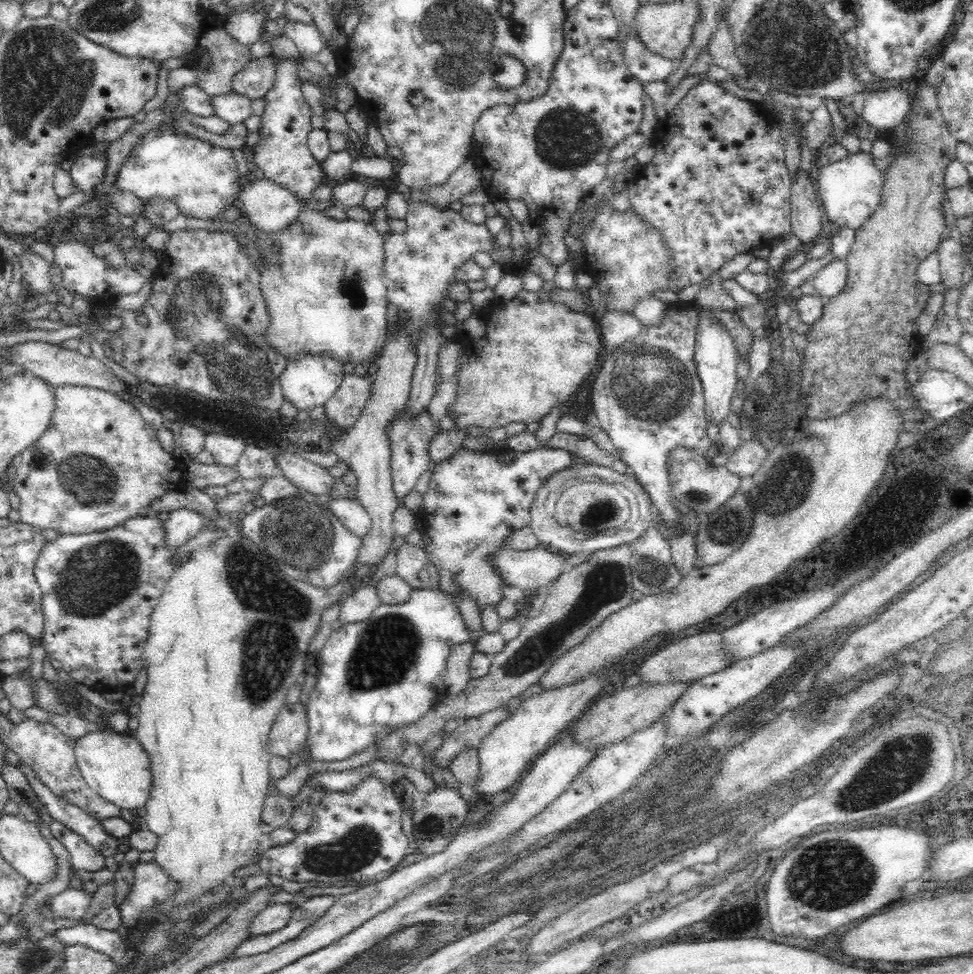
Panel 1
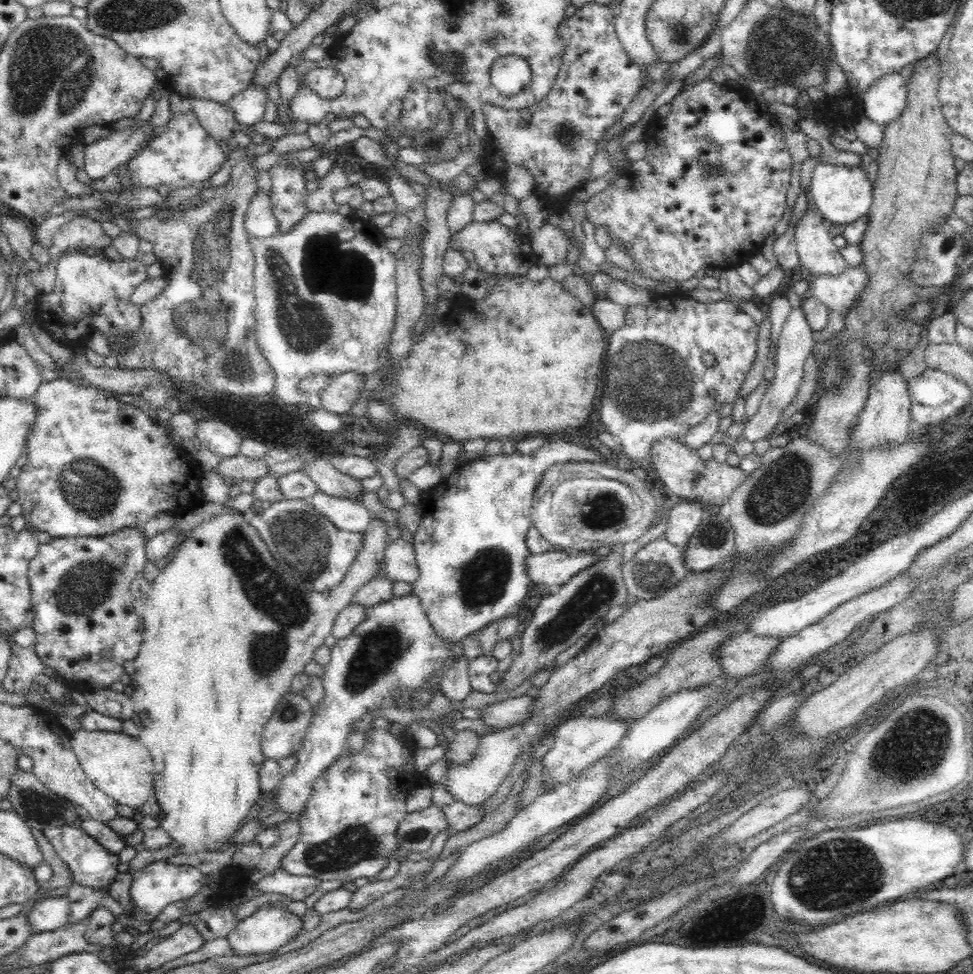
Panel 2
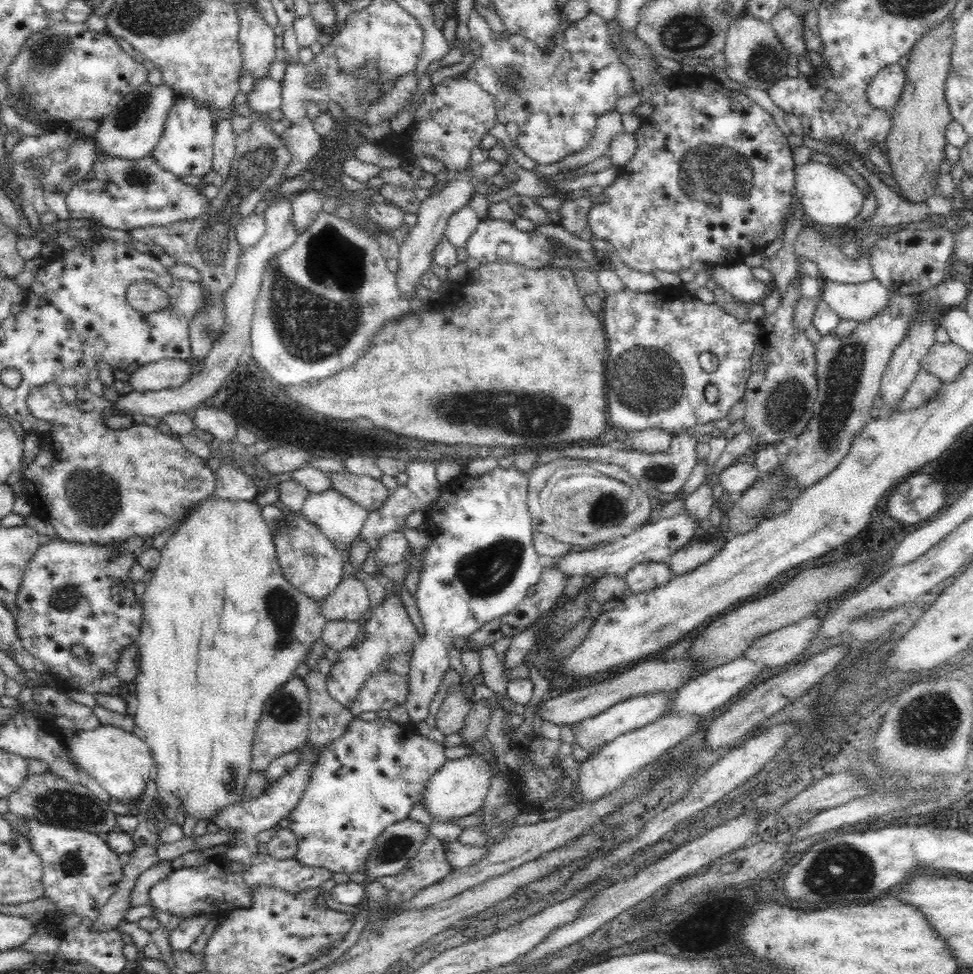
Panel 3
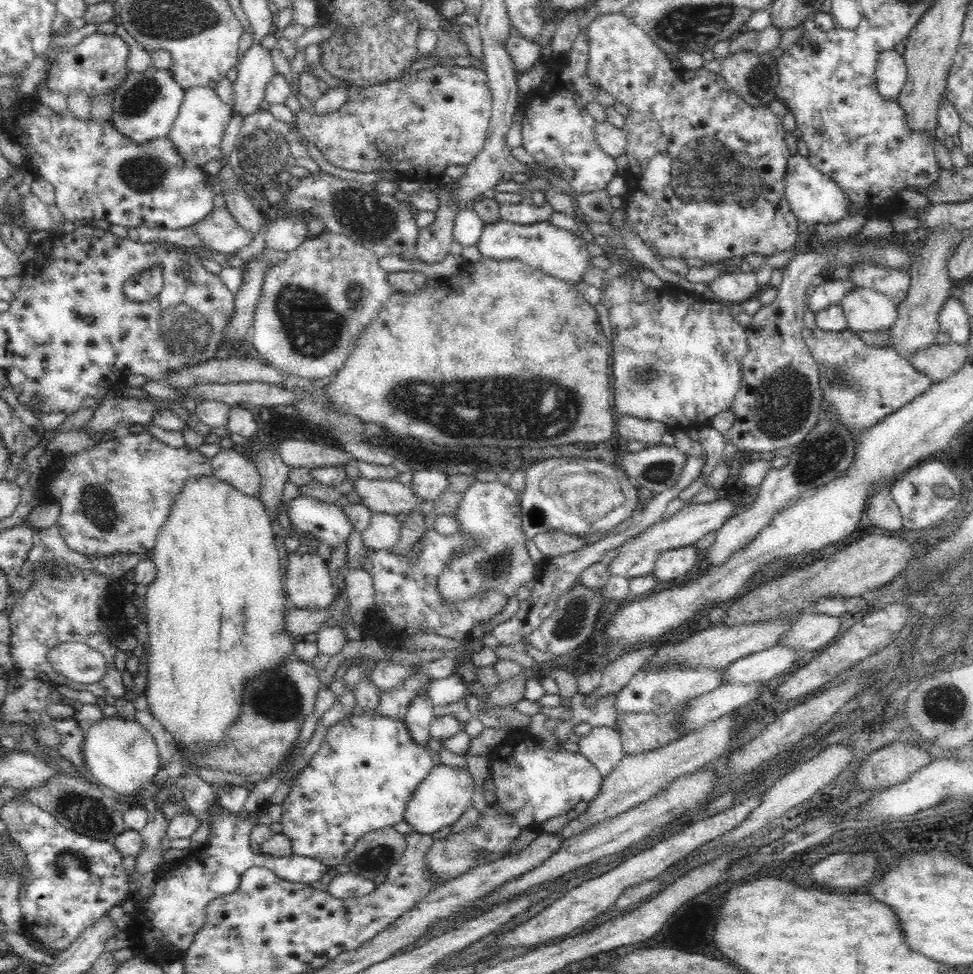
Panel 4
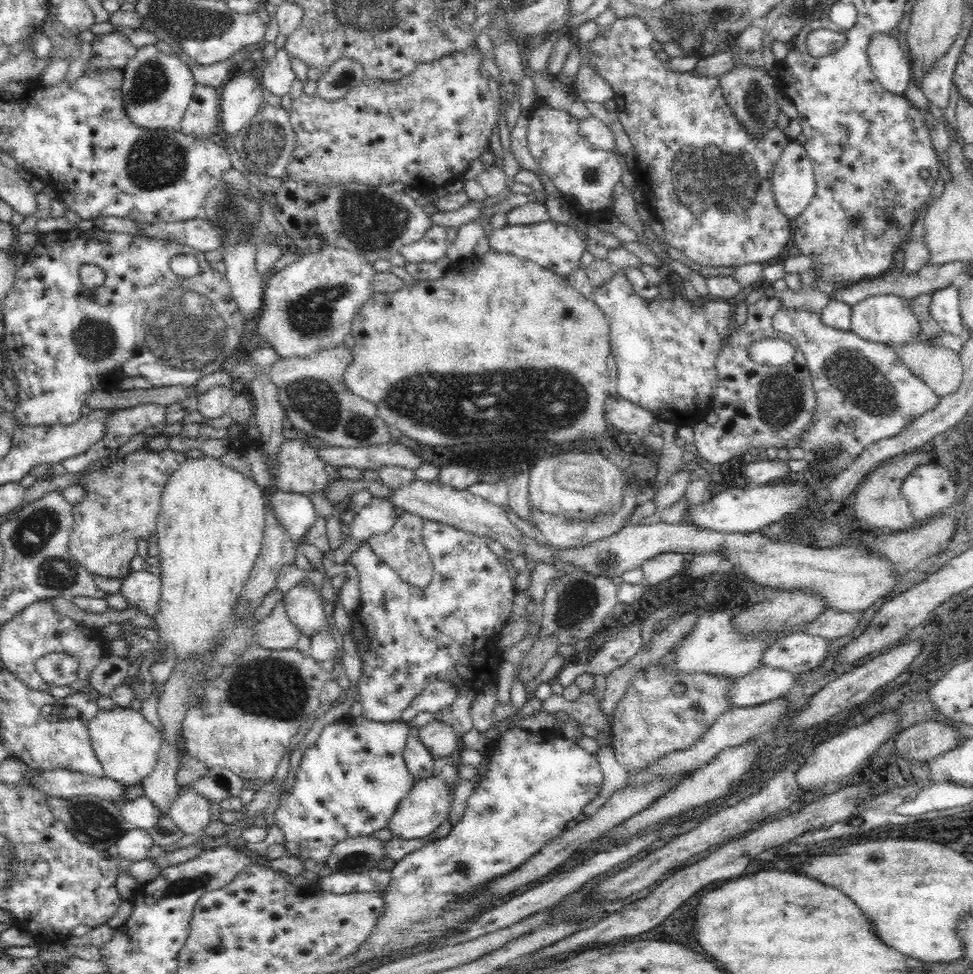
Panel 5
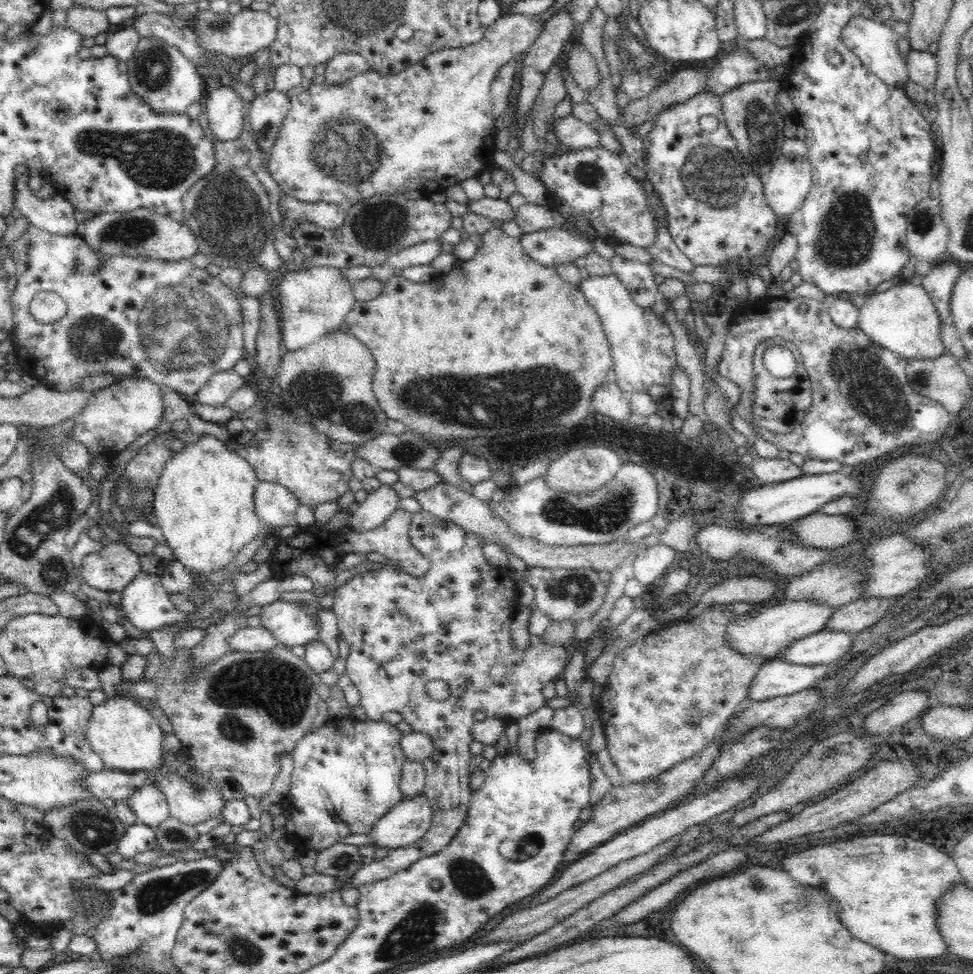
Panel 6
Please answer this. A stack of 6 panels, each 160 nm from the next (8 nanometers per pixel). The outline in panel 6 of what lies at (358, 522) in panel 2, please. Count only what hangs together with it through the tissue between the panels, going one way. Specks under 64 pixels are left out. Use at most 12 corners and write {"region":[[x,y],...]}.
{"region":[[258,482],[256,514],[272,527],[298,525],[302,505],[287,487]]}

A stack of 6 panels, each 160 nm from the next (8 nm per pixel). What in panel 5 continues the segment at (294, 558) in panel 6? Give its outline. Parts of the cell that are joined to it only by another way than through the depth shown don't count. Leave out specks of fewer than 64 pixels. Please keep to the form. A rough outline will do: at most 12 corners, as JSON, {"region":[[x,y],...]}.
{"region":[[404,511],[367,540],[402,585],[432,578],[422,517]]}

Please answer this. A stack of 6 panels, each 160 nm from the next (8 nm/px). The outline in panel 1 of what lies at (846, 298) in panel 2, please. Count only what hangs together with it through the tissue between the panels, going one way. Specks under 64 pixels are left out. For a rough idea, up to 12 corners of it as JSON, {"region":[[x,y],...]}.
{"region":[[846,258],[831,260],[810,280],[821,298],[846,286]]}

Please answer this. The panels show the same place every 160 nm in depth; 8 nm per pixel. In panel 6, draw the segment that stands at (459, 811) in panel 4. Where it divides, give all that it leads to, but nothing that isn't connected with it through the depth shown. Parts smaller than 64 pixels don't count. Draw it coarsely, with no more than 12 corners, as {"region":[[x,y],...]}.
{"region":[[420,792],[380,817],[375,847],[407,847],[432,826],[432,802]]}

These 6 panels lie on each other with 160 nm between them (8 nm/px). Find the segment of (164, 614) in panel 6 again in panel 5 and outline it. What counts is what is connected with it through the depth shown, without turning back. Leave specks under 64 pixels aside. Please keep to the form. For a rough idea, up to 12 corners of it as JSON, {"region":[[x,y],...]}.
{"region":[[131,571],[120,593],[154,618],[159,610],[159,575]]}

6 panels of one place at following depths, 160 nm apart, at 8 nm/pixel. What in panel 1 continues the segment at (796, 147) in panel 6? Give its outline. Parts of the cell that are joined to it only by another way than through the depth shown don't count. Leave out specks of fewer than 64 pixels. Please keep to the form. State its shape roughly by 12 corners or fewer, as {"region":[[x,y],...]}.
{"region":[[868,149],[815,168],[823,216],[857,231],[883,171]]}

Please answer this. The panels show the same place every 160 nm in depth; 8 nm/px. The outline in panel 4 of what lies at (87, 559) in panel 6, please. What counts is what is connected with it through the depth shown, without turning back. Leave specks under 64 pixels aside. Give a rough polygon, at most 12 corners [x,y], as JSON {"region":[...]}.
{"region":[[143,430],[57,453],[38,500],[68,548],[155,546],[211,460]]}

